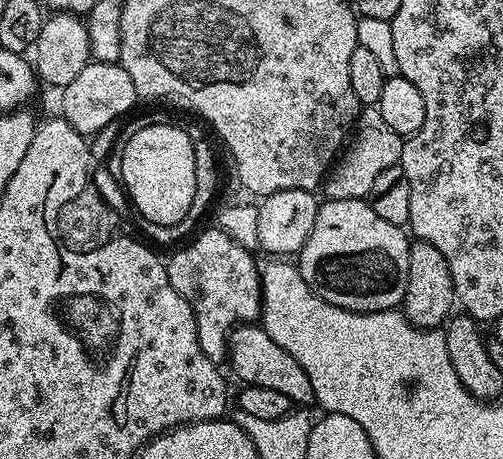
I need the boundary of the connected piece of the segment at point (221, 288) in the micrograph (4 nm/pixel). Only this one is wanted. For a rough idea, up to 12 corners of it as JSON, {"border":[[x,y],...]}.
{"border":[[219,227],[166,261],[202,351],[261,316],[261,266]]}

